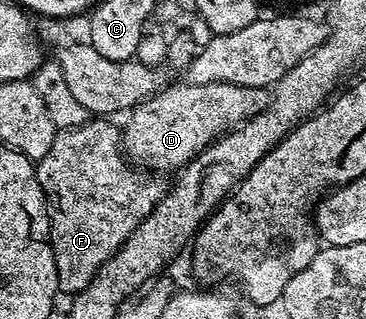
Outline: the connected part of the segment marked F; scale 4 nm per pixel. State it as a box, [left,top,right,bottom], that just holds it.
[37,118,164,294]

